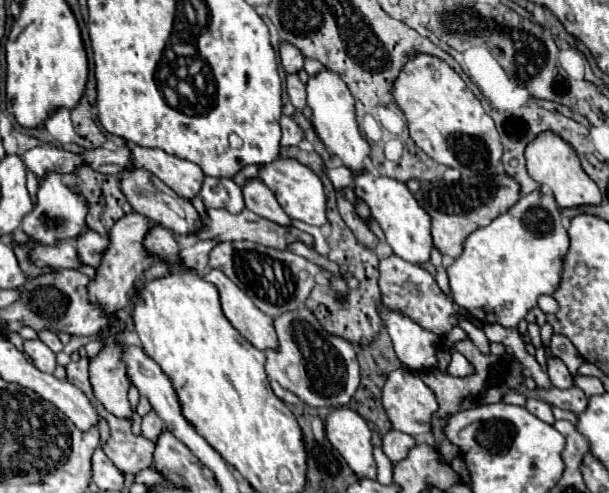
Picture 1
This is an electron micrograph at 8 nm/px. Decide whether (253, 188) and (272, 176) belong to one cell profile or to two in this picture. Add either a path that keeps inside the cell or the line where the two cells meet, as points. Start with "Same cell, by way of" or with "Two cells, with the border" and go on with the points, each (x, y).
Two cells, with the border (258, 177), (274, 193), (278, 203), (291, 217), (291, 220)

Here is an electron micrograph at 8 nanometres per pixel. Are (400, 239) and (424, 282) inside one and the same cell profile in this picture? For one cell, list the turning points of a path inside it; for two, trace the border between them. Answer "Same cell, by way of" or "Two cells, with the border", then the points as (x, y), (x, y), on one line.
Two cells, with the border (391, 253), (396, 254), (398, 257), (400, 257), (400, 259), (404, 259), (404, 261), (408, 261), (408, 263), (423, 265)

